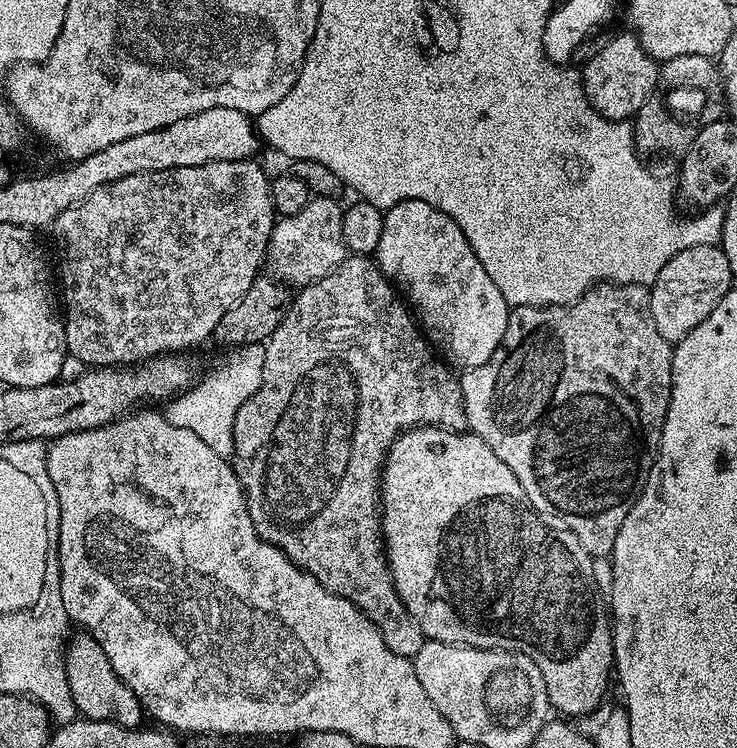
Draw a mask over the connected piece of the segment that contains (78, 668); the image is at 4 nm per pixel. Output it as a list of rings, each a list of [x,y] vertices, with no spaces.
[[[73,635],[67,641],[64,669],[77,713],[85,720],[105,720],[111,724],[120,724],[124,728],[141,727],[146,720],[145,710],[138,697],[124,685],[122,678],[114,674],[114,666],[110,666],[110,658],[106,658],[102,646],[98,646],[92,636],[76,635],[80,636]]]

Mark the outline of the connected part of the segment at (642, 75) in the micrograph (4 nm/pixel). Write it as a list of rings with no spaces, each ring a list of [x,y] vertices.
[[[625,30],[621,36],[612,36],[582,66],[582,79],[584,81],[584,96],[592,104],[598,114],[608,120],[631,121],[638,110],[648,100],[653,99],[652,92],[661,83],[660,69],[657,61],[640,45],[640,40],[631,31]]]

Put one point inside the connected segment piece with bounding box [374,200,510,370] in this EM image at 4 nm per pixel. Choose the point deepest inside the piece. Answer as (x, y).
(422, 252)

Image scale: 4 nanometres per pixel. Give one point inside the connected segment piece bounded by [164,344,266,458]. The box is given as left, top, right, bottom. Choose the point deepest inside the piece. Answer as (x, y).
(208, 409)

